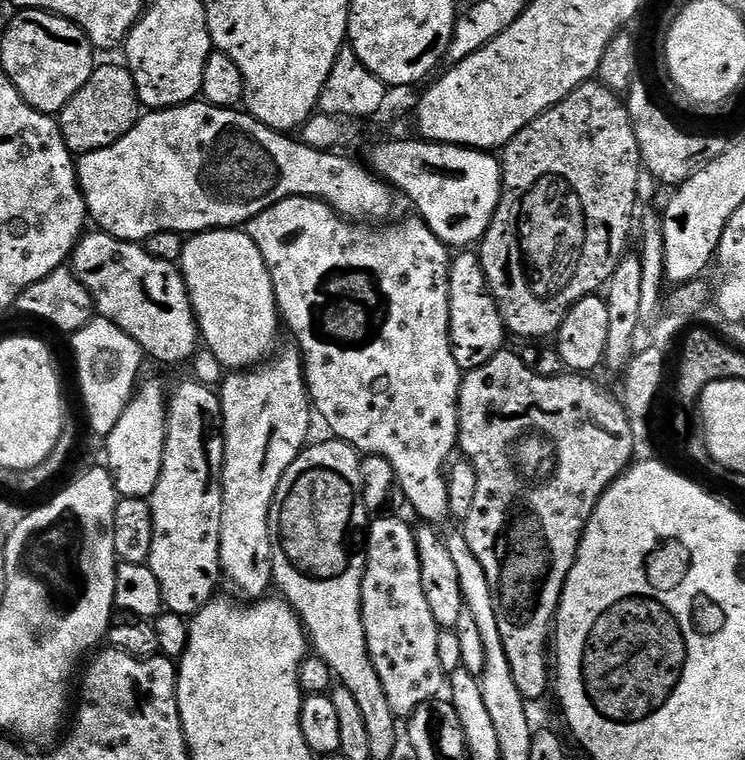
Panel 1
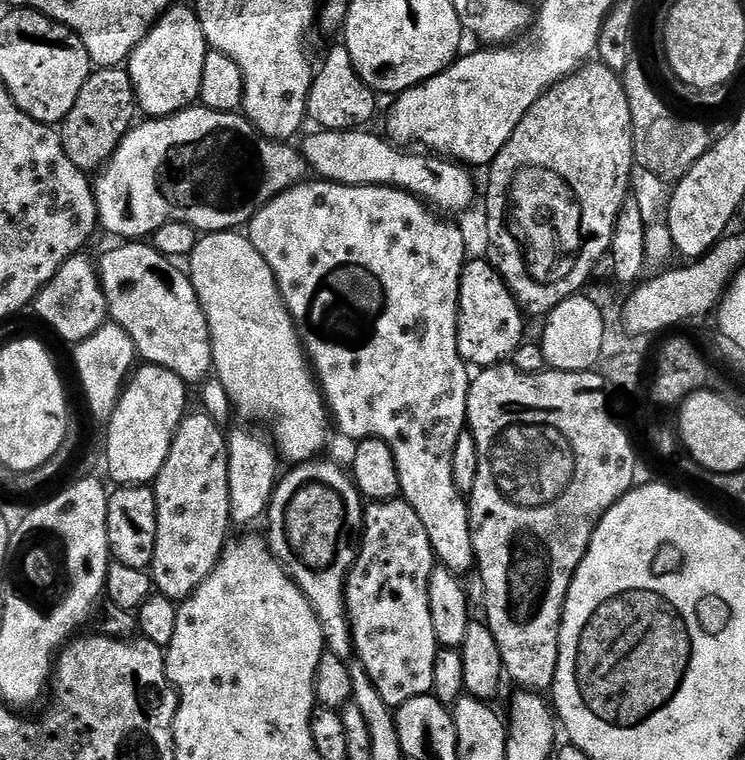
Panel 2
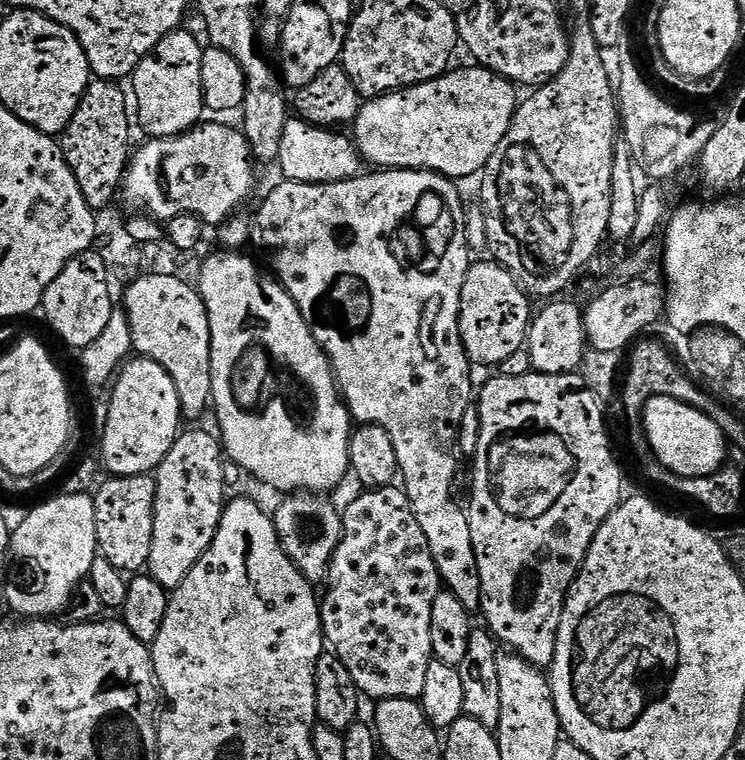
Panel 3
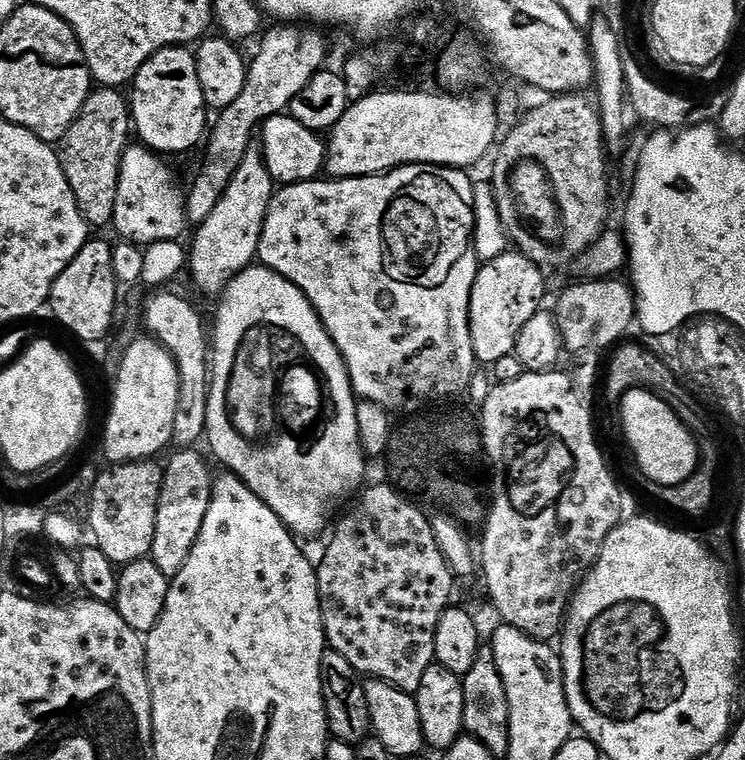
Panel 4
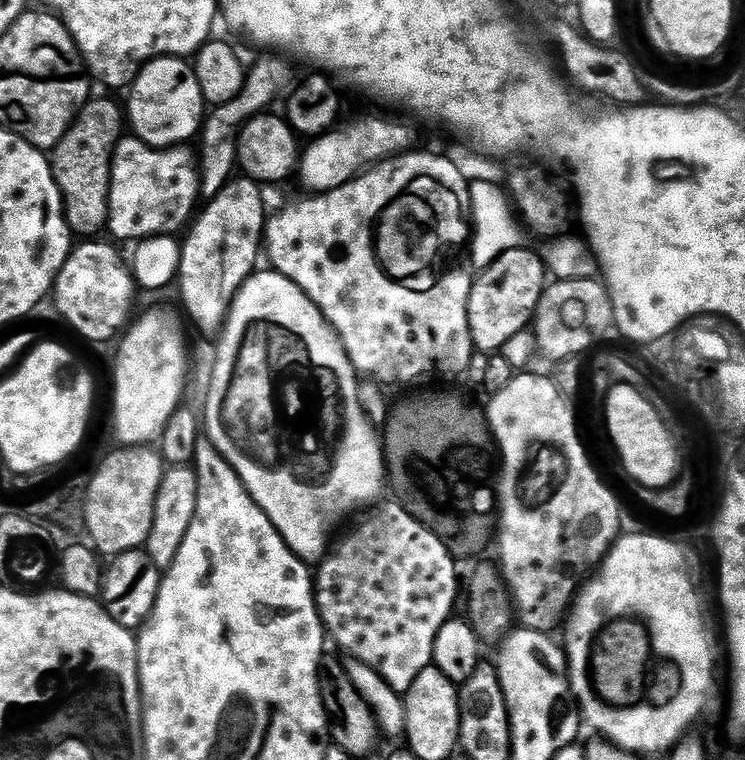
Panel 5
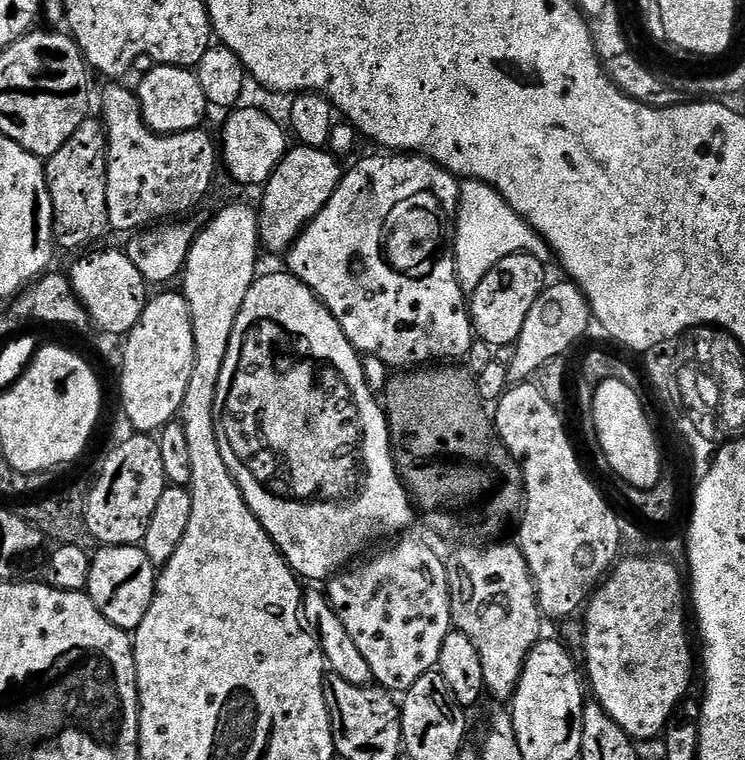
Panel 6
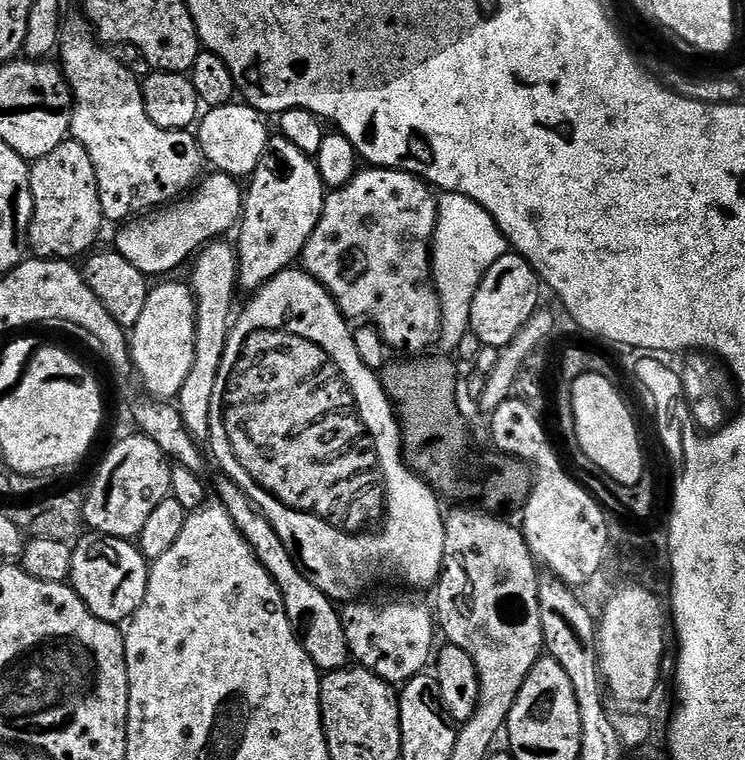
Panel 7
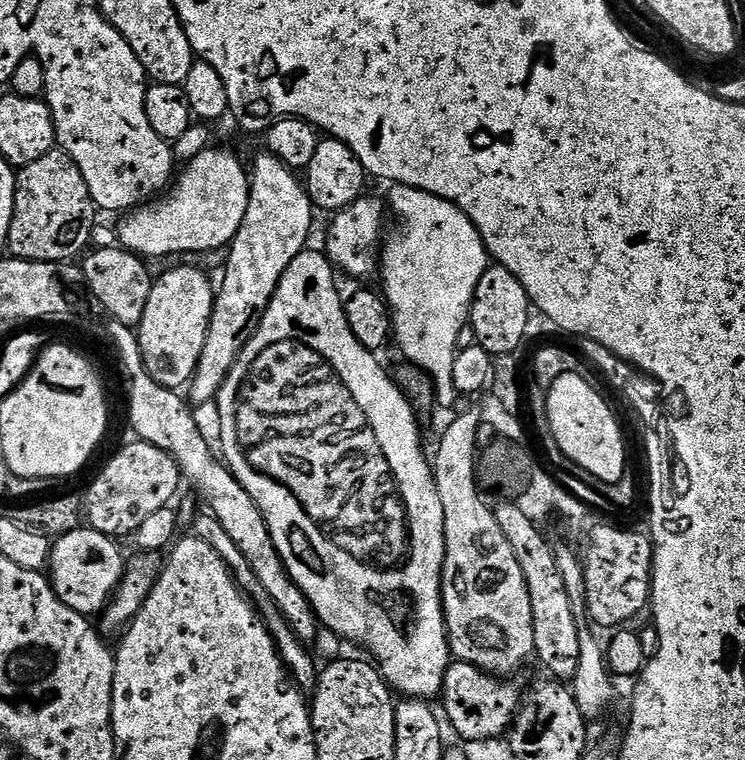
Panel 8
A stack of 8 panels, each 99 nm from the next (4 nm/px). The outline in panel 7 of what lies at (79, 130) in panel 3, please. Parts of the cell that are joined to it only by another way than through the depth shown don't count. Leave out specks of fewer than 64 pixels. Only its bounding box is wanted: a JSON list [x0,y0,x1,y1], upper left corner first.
[28,138,106,260]

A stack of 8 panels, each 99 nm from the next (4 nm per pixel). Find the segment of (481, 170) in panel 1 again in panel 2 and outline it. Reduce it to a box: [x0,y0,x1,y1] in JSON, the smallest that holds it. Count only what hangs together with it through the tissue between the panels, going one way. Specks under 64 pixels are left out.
[302,130,476,213]

